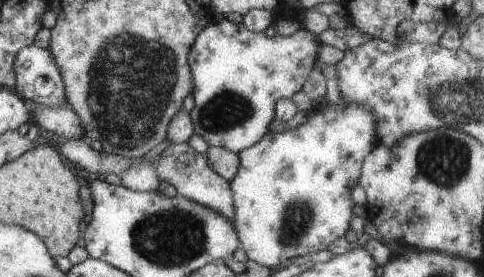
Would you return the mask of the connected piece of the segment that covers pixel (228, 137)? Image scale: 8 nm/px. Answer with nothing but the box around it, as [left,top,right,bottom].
[188,17,318,154]

